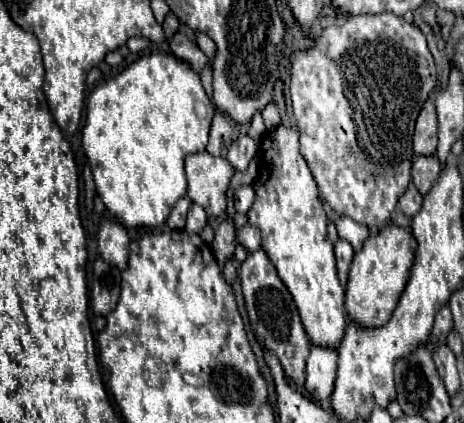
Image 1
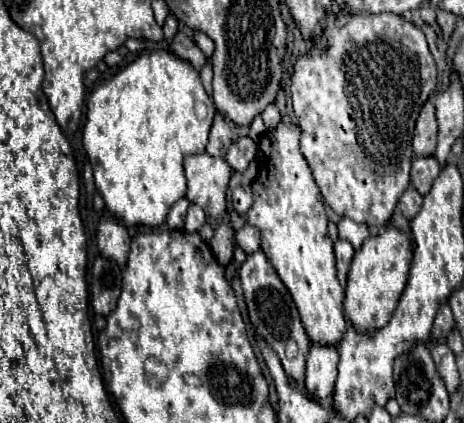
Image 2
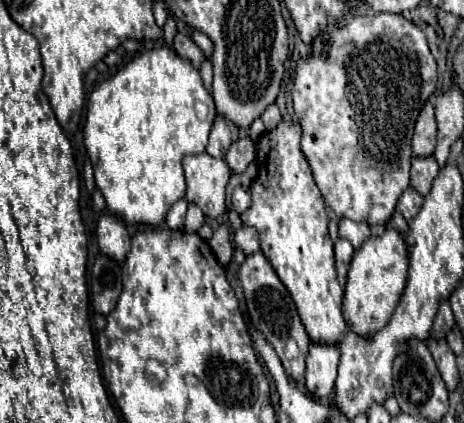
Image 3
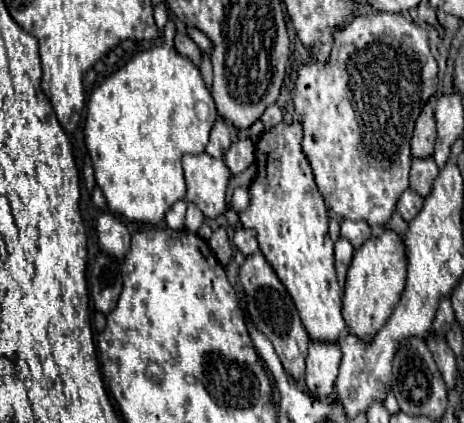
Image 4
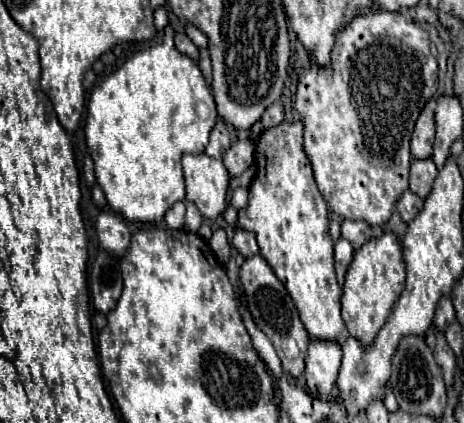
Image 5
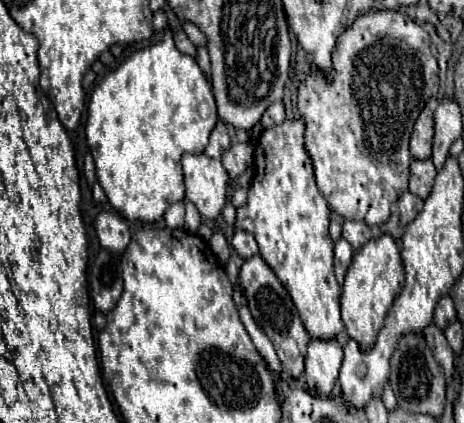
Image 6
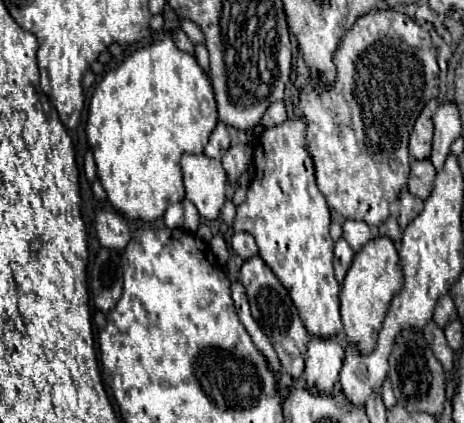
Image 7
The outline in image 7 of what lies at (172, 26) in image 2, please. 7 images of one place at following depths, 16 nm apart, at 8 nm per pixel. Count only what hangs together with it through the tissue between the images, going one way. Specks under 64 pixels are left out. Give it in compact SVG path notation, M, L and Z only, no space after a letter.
M171 32L165 33L160 42L134 50L116 70L103 76L90 98L86 136L94 154L98 180L114 210L130 220L150 222L162 218L170 204L182 202L184 182L180 156L184 152L202 154L216 122L218 112L210 78L192 54L174 46Z

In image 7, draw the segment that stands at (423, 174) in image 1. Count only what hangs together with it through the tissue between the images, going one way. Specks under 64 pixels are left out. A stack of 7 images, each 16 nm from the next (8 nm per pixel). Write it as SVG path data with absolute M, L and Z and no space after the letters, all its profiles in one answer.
M414 160L410 164L410 178L408 178L408 190L426 200L432 192L432 182L434 182L434 176L436 176L436 170L432 166L430 160Z

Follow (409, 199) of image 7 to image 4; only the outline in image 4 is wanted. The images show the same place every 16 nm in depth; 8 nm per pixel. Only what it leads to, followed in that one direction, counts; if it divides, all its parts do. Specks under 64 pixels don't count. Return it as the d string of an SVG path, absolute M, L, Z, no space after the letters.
M408 188L408 190L400 196L400 200L398 200L396 208L400 210L402 218L404 218L406 222L410 222L410 220L420 212L422 204L424 204L424 198L422 198L422 196L418 196L416 192L412 192L412 188Z

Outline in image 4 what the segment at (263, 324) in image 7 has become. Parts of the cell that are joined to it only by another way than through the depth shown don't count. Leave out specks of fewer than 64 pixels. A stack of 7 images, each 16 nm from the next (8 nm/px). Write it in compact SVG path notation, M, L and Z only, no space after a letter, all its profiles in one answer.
M262 252L246 256L244 264L240 266L238 276L240 276L242 288L244 288L244 294L246 294L246 304L248 304L252 324L272 342L276 354L282 360L286 374L294 380L300 380L304 376L304 360L306 360L306 354L308 354L310 336L300 322L298 310L296 310L288 290L284 288L284 284L280 282L280 278L276 276L276 272L272 270L272 266L268 264L268 260L264 258Z

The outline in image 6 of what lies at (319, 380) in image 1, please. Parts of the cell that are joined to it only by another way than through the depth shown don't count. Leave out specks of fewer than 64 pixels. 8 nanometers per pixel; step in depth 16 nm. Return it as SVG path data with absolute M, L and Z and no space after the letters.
M312 338L306 354L306 384L312 394L330 396L338 380L342 364L342 346L338 340L320 340Z

